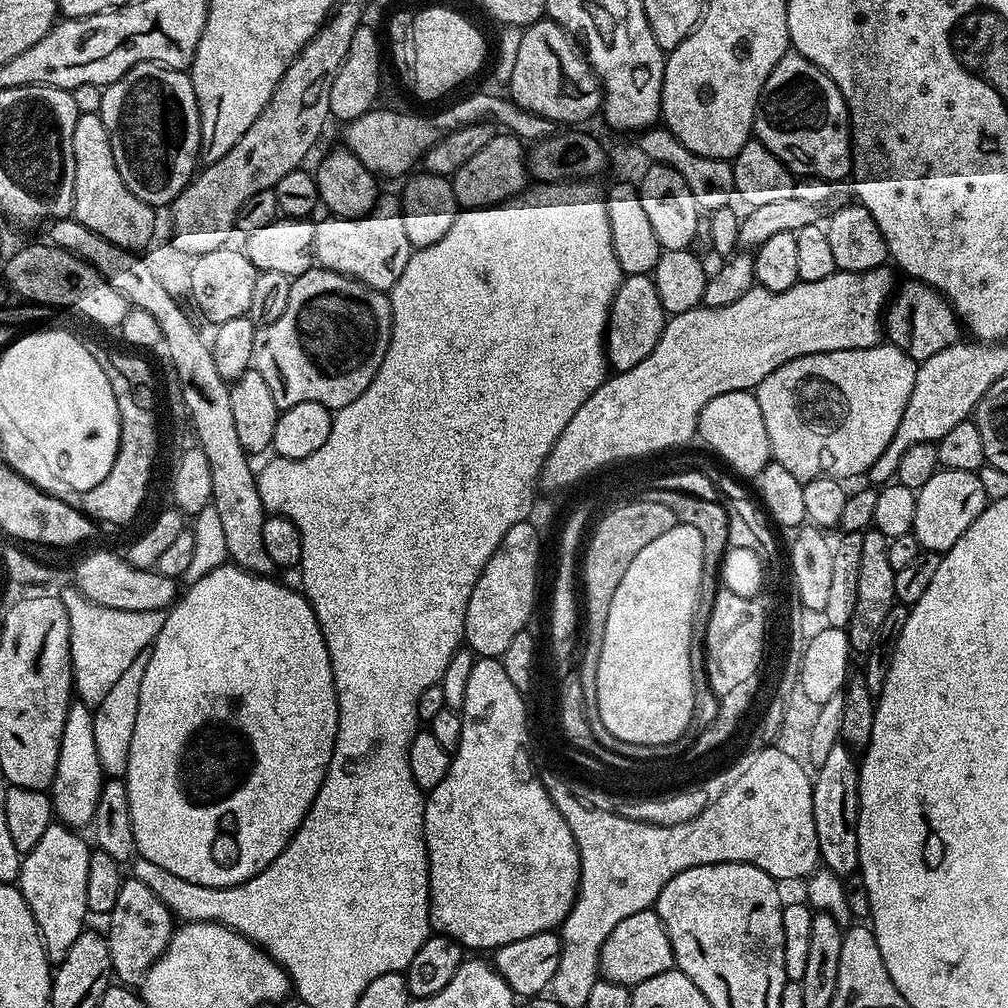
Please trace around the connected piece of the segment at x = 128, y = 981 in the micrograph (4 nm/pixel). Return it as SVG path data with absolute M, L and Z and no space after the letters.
M135 878L125 879L122 890L118 890L118 902L106 917L108 932L106 939L110 950L110 962L115 979L124 986L136 986L143 981L148 968L166 950L174 931L172 912L142 882Z

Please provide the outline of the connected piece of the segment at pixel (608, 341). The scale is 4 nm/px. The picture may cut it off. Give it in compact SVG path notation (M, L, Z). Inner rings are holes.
M651 275L624 276L608 311L608 327L604 333L604 350L611 371L634 370L634 366L646 359L660 341L665 323L666 313Z

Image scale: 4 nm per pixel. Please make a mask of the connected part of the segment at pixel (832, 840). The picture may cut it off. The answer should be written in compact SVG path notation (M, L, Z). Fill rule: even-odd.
M841 742L830 750L826 762L815 769L812 781L814 826L818 830L818 850L823 867L847 878L860 867L858 854L858 810L860 809L860 770L853 749Z

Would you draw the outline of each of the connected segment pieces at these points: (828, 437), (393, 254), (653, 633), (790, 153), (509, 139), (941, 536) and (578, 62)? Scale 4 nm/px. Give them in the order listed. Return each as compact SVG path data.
M887 342L874 348L799 356L778 366L774 374L754 389L762 410L762 422L766 422L772 460L786 466L786 470L802 482L823 476L841 482L847 481L847 476L863 477L878 454L890 446L890 438L894 438L894 430L898 430L898 422L902 422L902 410L906 410L906 402L910 402L917 367L917 361Z
M381 195L372 211L364 216L341 218L328 214L325 217L325 220L315 221L312 246L315 263L379 292L391 293L398 278L404 276L406 262L410 262L414 251L410 238L406 238L399 199L395 195Z
M677 522L673 528L665 532L656 533L654 542L646 546L630 562L630 566L624 568L622 582L618 582L618 590L614 590L614 602L610 602L610 614L606 614L606 630L602 638L602 654L598 658L598 678L597 678L597 702L598 714L602 718L602 726L614 734L622 742L631 744L672 744L678 737L684 735L689 724L692 722L692 711L696 703L694 702L694 690L696 689L690 678L690 646L694 629L692 629L692 615L698 612L696 600L700 596L700 580L704 577L704 543L702 534L694 530L694 526Z
M787 51L778 66L770 70L770 78L766 78L760 91L760 100L756 103L754 136L797 177L839 182L852 171L852 134L848 103L844 101L838 86L834 86L830 77L801 52Z
M493 134L490 142L486 142L486 146L482 146L482 150L478 150L478 154L474 154L474 158L470 158L470 162L450 179L454 198L461 209L490 207L511 200L525 191L530 180L525 145L519 136Z
M940 468L916 492L916 509L914 510L914 526L912 533L918 538L921 549L925 552L948 552L966 530L980 517L982 510L988 507L990 501L982 486L979 475L966 470L950 470Z
M541 18L523 29L514 72L506 85L506 92L519 108L538 114L556 126L583 125L580 124L583 120L590 119L595 112L597 115L602 108L602 89L596 71L589 66L583 51L568 31L547 18Z

